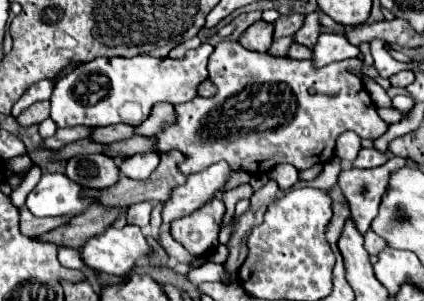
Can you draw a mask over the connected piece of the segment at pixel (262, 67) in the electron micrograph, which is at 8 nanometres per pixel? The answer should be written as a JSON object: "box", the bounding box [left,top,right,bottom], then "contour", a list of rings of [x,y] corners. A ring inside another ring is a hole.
{"box":[151,40,387,176],"contour":[[[223,40],[215,46],[209,58],[209,78],[217,86],[217,94],[213,98],[201,98],[175,104],[175,122],[167,124],[161,132],[153,134],[155,144],[151,152],[165,154],[169,150],[179,150],[185,154],[185,162],[179,164],[179,170],[189,176],[209,168],[215,162],[225,160],[231,170],[243,170],[247,174],[265,174],[273,166],[287,162],[297,170],[307,170],[315,164],[325,164],[333,158],[335,140],[339,134],[353,130],[361,138],[375,140],[385,130],[387,124],[379,118],[377,106],[373,104],[367,90],[363,90],[363,82],[359,76],[351,74],[349,68],[361,68],[361,60],[343,60],[333,62],[323,68],[313,68],[311,60],[291,60],[291,58],[275,58],[267,52],[251,52],[245,50],[235,40]],[[309,88],[315,88],[317,94],[311,96]]]}

